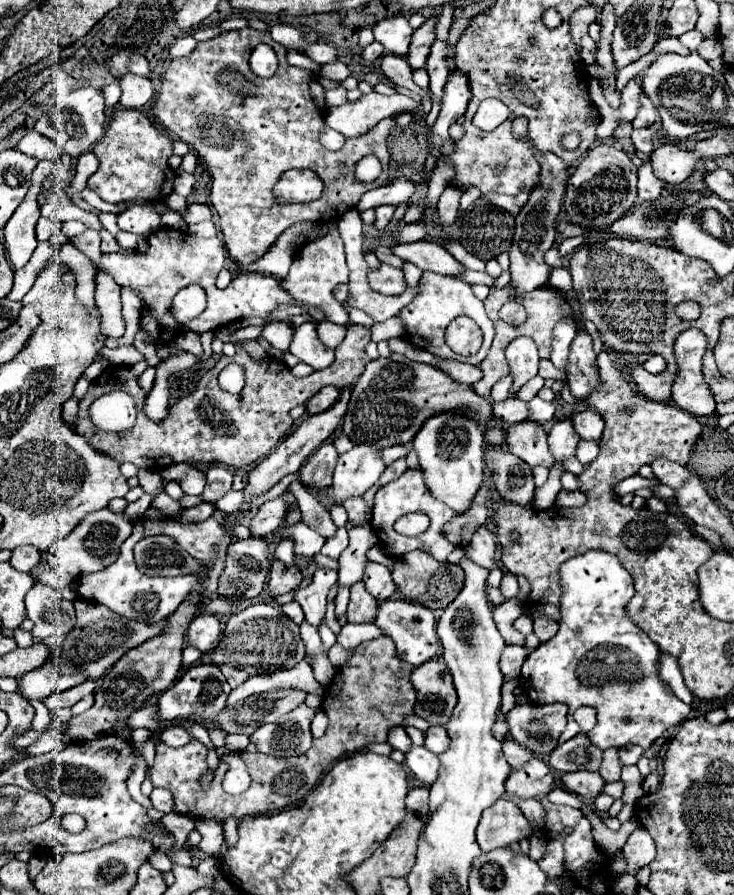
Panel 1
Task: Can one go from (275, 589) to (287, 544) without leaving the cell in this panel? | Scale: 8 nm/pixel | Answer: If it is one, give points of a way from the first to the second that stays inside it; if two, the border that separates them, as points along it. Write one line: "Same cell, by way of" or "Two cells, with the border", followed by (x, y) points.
Two cells, with the border (273, 555), (286, 565), (295, 565)

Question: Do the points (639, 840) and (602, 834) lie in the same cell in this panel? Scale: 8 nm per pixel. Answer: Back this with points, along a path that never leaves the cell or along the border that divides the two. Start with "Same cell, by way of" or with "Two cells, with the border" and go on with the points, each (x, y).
Two cells, with the border (620, 854), (627, 839), (629, 839), (630, 835), (636, 829), (638, 829), (638, 827), (641, 826)

